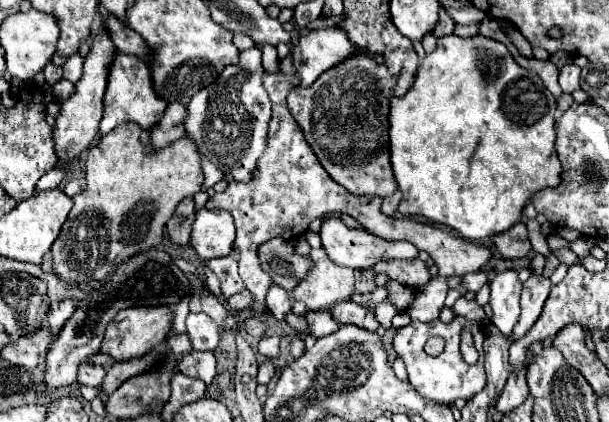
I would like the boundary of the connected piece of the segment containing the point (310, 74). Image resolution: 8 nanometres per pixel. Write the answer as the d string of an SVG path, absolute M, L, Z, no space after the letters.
M338 26L310 30L298 38L298 46L294 46L292 52L296 72L302 78L302 86L310 86L320 74L358 54L366 54L374 62L382 60L380 54L368 54L366 50L360 50L360 46L350 42L348 32L340 30Z

